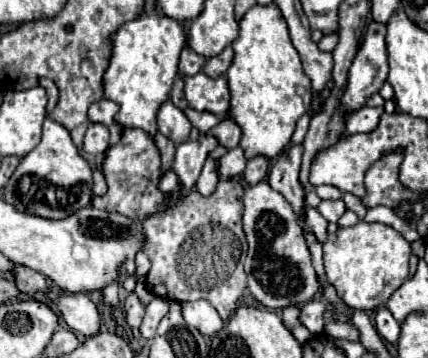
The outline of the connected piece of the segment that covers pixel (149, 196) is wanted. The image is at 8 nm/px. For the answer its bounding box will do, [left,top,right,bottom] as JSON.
[93,128,165,218]

